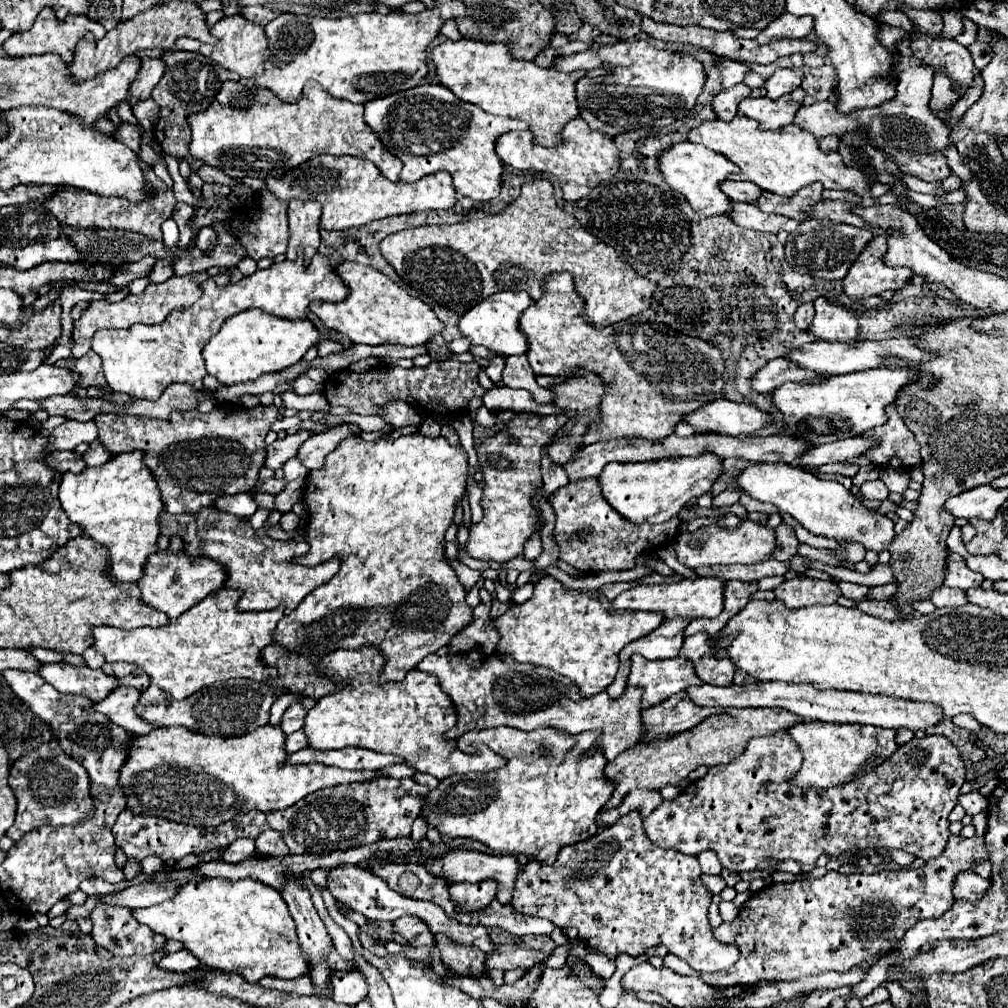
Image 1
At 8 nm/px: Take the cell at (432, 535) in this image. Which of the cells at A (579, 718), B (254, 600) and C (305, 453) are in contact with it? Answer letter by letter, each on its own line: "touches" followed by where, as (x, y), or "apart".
A: touches (423, 658)
B: touches (315, 565)
C: touches (328, 455)

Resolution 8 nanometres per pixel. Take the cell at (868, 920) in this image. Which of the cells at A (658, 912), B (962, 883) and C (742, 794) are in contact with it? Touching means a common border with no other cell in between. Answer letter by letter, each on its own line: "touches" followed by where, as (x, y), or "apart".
A: touches (723, 943)
B: touches (955, 880)
C: touches (942, 851)

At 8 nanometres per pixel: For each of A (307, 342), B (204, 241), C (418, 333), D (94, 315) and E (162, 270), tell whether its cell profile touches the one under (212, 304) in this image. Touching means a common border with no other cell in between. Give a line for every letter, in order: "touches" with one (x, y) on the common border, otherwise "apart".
A: touches (237, 314)
B: apart
C: touches (328, 300)
D: touches (160, 321)
E: apart

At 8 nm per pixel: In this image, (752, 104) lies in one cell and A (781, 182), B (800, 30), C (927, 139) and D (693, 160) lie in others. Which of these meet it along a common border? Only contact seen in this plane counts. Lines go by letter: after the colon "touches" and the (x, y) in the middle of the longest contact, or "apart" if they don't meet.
A: touches (759, 123)
B: apart
C: touches (796, 113)
D: apart

